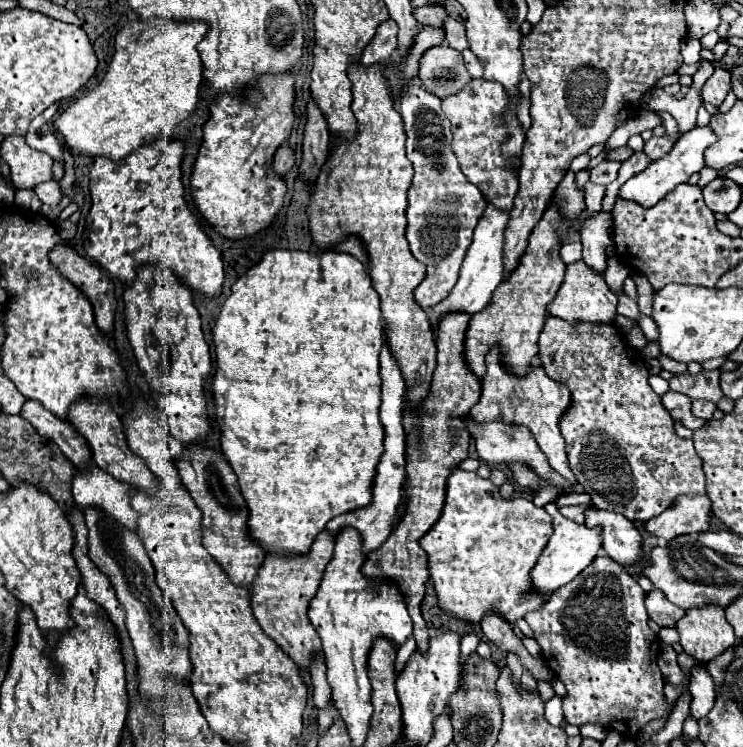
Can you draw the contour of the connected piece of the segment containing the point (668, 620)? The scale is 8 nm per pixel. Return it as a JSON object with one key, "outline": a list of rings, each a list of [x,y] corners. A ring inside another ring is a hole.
{"outline":[[[652,590],[646,594],[646,610],[648,616],[658,624],[658,626],[676,626],[678,618],[682,618],[684,610],[674,606],[664,594],[662,590]]]}

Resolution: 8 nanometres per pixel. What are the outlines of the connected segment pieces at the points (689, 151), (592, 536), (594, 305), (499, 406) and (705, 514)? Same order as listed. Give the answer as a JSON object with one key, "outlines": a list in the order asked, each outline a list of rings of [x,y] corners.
{"outlines":[[[[694,126],[690,132],[686,132],[674,146],[674,150],[666,156],[666,158],[660,158],[658,162],[650,162],[648,168],[644,168],[642,172],[634,174],[622,188],[620,188],[620,194],[618,198],[624,198],[624,200],[636,200],[638,204],[650,208],[654,206],[660,198],[664,198],[670,190],[674,190],[678,184],[682,182],[688,182],[688,178],[694,174],[694,172],[700,172],[704,168],[704,152],[706,152],[706,146],[714,144],[718,140],[716,132],[712,130],[712,126]]],[[[554,502],[546,504],[544,510],[554,518],[554,534],[550,536],[542,554],[538,556],[538,562],[530,572],[530,582],[532,582],[534,596],[550,598],[550,594],[554,590],[558,590],[562,584],[568,584],[570,580],[574,580],[598,556],[598,552],[602,548],[602,542],[600,542],[600,530],[598,528],[588,528],[584,524],[570,522],[568,518],[564,518],[558,512]]],[[[578,260],[578,262],[572,262],[572,264],[566,266],[564,282],[562,282],[556,298],[550,302],[548,312],[552,316],[564,318],[568,322],[576,322],[576,320],[586,320],[586,322],[614,322],[616,306],[618,306],[618,298],[606,286],[604,276],[600,272],[596,272],[594,268],[590,268],[584,260]]],[[[492,346],[492,350],[488,352],[486,368],[488,370],[482,378],[482,396],[480,396],[478,404],[472,406],[470,416],[474,416],[474,420],[478,420],[478,422],[502,420],[502,422],[510,422],[510,424],[528,426],[532,430],[532,434],[536,434],[536,442],[542,448],[542,452],[546,454],[550,466],[556,472],[560,472],[564,478],[568,478],[572,484],[576,484],[576,478],[568,468],[564,438],[558,430],[558,418],[562,416],[562,410],[566,410],[566,406],[570,406],[570,392],[566,390],[566,386],[558,380],[548,378],[540,366],[530,366],[524,376],[510,372],[506,368],[506,364],[502,362],[502,352],[498,346]]],[[[678,496],[670,508],[646,522],[646,530],[654,536],[672,540],[680,534],[706,532],[710,526],[708,496]]]]}

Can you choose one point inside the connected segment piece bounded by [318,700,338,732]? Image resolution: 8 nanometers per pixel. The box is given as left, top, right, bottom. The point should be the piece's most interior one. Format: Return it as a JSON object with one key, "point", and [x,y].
{"point":[325,717]}

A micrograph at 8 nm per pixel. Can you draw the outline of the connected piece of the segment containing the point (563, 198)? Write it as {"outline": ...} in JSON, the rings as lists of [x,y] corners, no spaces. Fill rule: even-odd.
{"outline":[[[568,172],[564,176],[564,180],[558,184],[554,196],[556,196],[556,202],[558,202],[564,218],[578,218],[578,214],[586,208],[584,194],[574,184],[574,172]]]}

